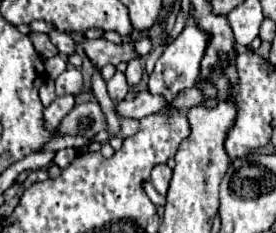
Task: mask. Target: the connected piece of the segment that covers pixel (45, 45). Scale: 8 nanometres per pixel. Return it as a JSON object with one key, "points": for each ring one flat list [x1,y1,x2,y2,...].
{"points":[[28,34,28,38,32,40,32,44,34,44,34,48,36,48,36,52,40,54,40,58,52,58,52,56,56,56,58,54,58,48,50,42,50,38,46,36,46,34]]}

